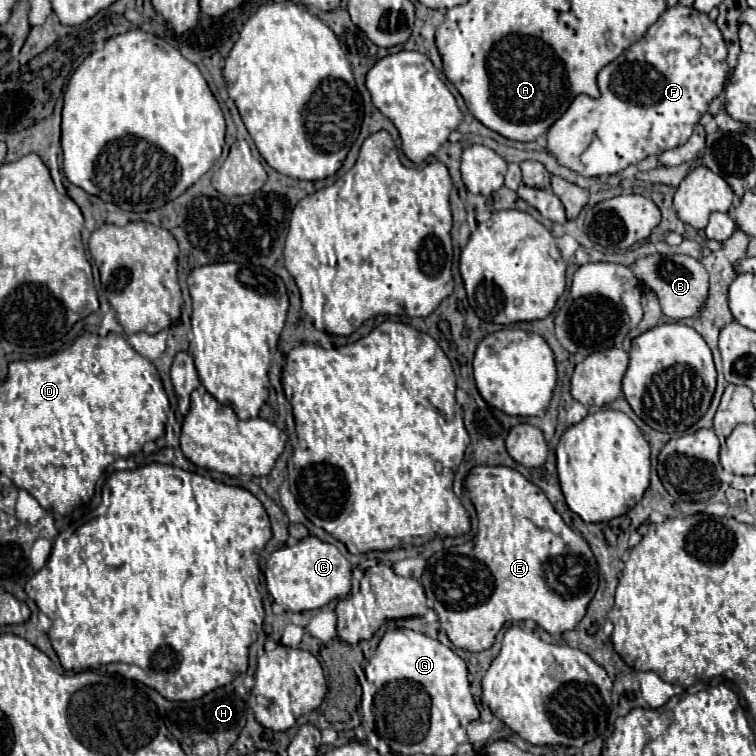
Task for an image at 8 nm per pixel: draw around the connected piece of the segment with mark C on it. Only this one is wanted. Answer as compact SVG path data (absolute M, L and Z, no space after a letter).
M309 535L295 545L283 545L271 553L265 565L265 581L277 605L285 611L301 613L345 597L351 591L351 565L335 545Z

